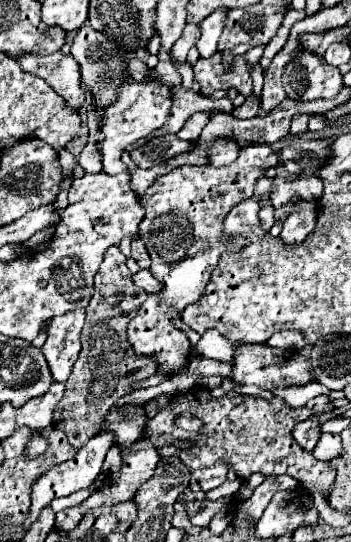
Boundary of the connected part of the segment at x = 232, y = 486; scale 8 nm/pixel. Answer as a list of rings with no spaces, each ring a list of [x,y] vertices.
[[[237,478],[237,480],[227,480],[227,482],[223,482],[219,488],[207,492],[207,500],[219,500],[219,498],[223,498],[223,496],[237,494],[241,486],[243,486],[243,480],[241,480],[241,478]]]

